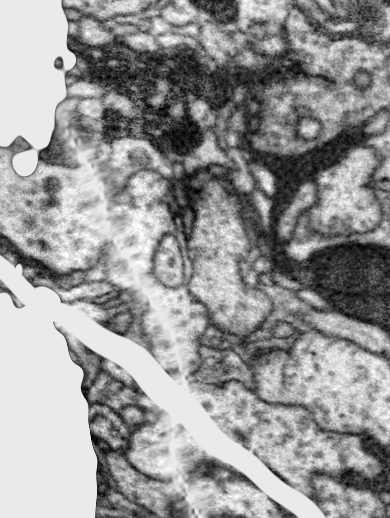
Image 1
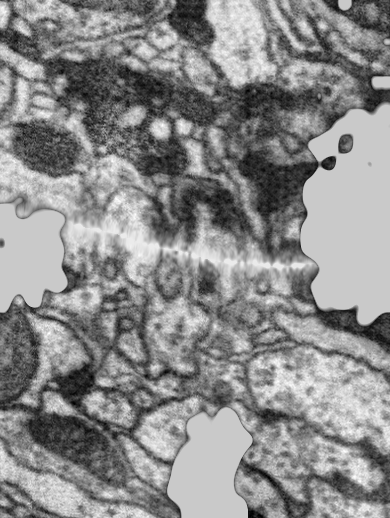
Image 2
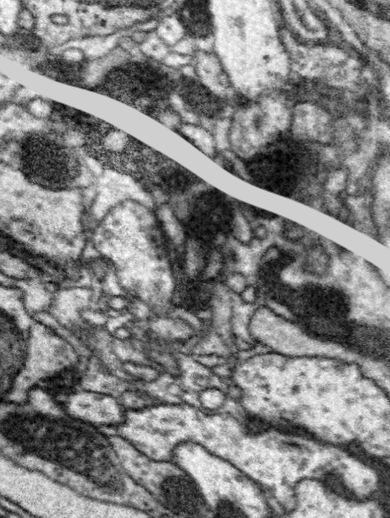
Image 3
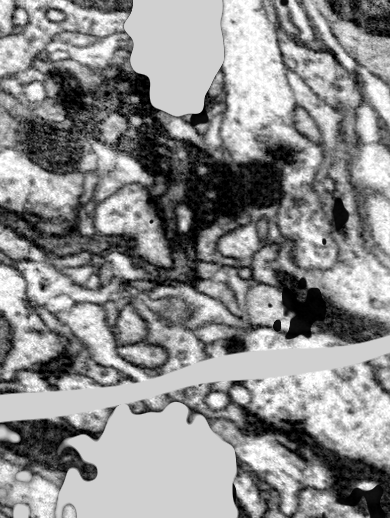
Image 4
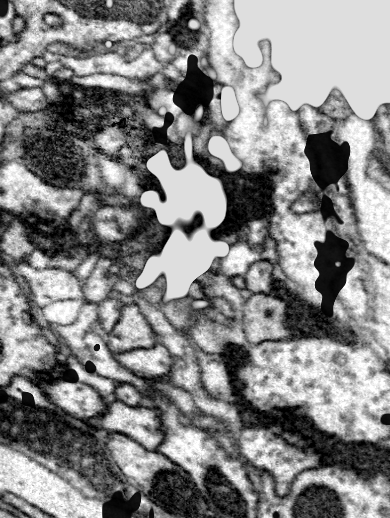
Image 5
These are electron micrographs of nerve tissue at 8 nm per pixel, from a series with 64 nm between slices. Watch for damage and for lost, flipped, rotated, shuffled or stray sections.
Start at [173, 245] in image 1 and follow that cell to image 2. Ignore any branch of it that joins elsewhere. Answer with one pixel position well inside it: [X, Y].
[167, 276]

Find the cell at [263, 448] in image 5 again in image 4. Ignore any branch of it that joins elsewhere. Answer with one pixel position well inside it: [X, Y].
[276, 461]

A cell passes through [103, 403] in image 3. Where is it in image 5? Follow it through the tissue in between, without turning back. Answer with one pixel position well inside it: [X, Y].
[80, 401]

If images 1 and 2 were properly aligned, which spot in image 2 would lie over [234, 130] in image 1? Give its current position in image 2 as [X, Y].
[221, 145]

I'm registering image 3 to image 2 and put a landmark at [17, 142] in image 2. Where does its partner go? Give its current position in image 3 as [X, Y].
[18, 152]

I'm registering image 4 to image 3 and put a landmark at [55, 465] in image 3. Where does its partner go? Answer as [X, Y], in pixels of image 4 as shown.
[59, 474]

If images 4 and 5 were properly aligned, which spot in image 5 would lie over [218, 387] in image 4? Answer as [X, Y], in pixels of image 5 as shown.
[216, 377]

